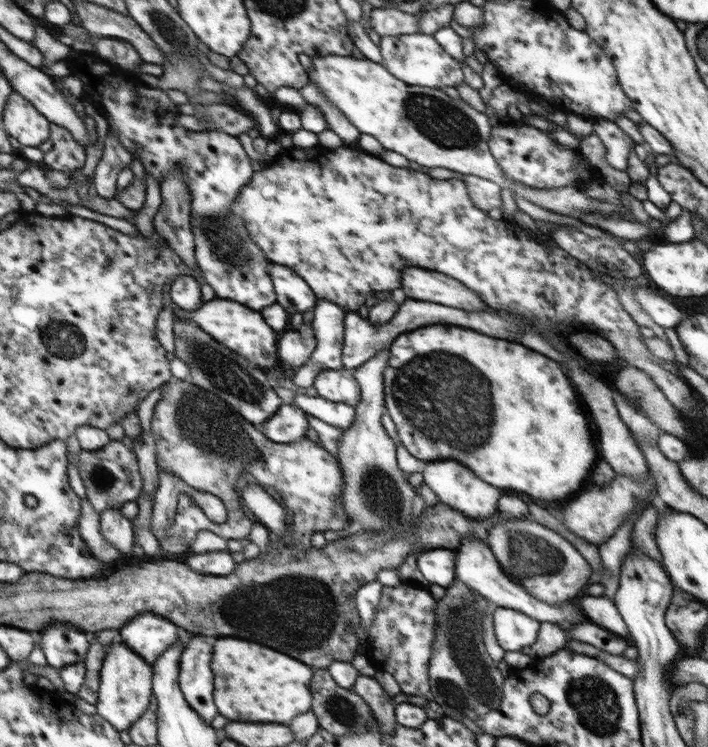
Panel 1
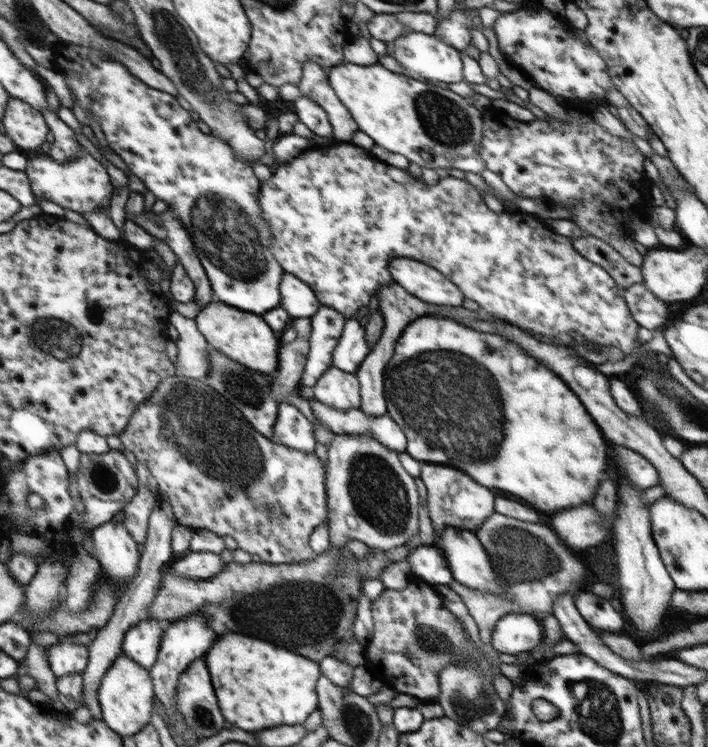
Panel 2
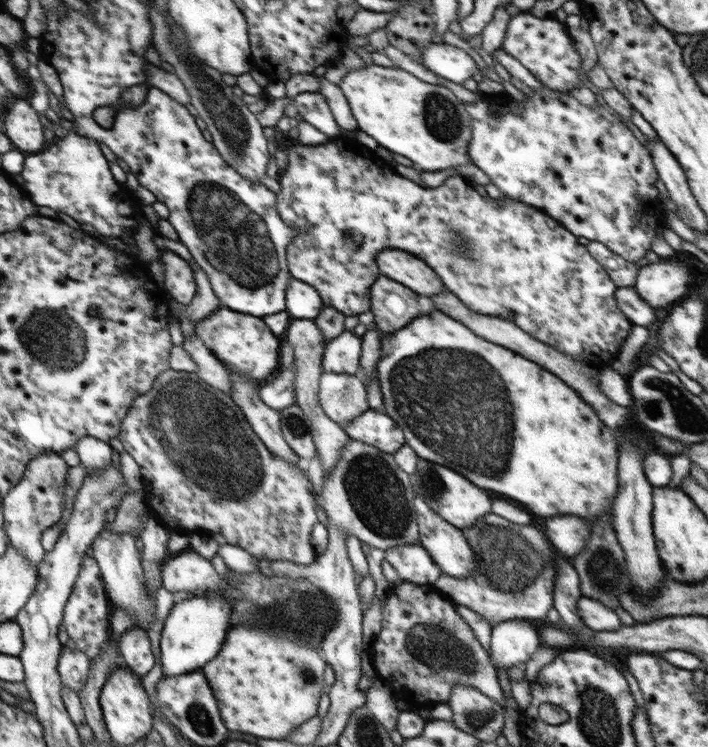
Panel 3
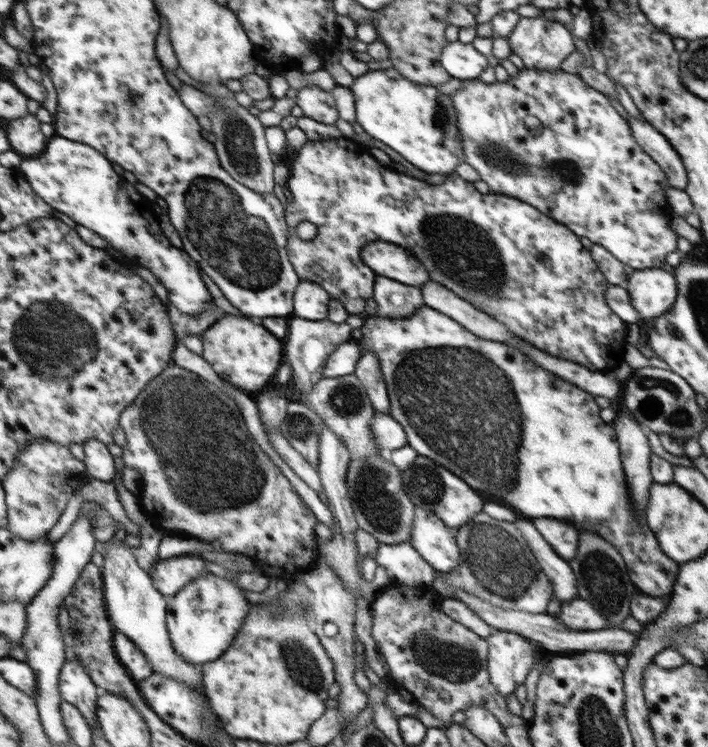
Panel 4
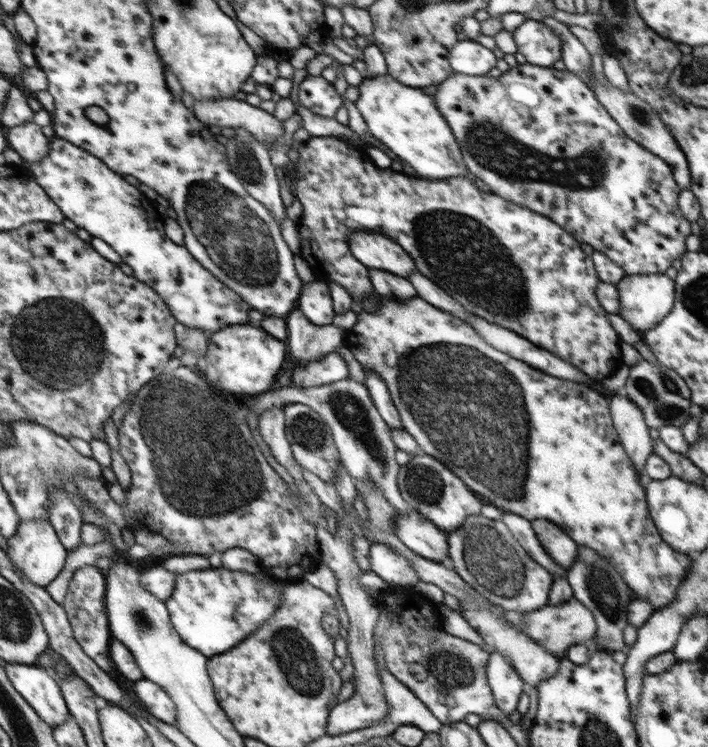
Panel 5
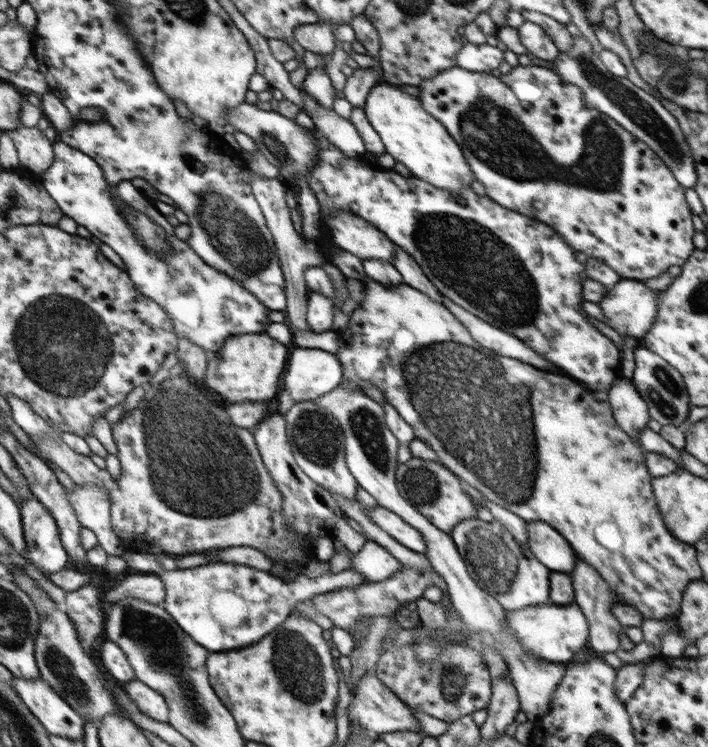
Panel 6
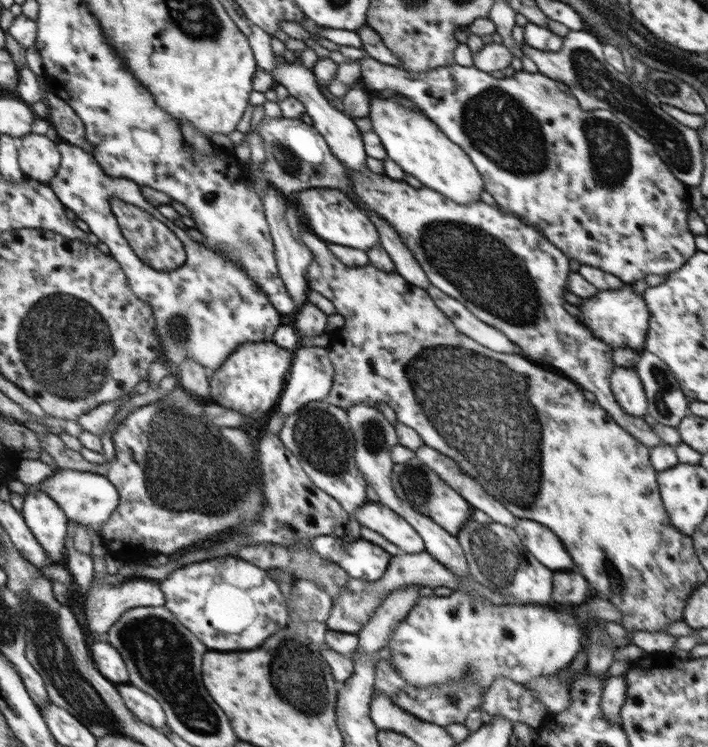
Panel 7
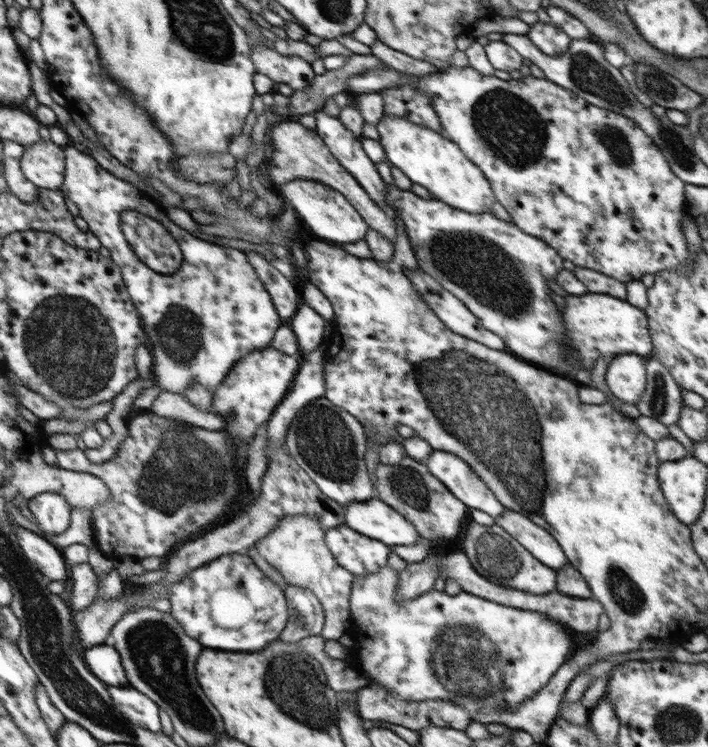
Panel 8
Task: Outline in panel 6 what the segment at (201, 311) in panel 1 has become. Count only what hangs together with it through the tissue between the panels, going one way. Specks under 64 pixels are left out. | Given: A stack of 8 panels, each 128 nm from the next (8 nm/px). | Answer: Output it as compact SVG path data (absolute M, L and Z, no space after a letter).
M266 333L231 336L224 341L215 357L207 361L207 371L202 384L232 403L275 400L288 354L286 345L280 344Z

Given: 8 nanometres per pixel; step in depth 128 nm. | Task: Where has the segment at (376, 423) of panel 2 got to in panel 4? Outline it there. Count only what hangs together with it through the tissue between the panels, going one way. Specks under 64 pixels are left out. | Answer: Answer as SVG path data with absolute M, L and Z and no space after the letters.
M375 412L371 422L371 433L381 450L387 454L408 444L403 426L398 424L389 414Z

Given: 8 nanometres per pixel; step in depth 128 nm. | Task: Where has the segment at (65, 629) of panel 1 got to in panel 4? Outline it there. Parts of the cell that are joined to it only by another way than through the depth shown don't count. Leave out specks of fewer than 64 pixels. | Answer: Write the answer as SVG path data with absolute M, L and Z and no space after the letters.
M65 661L59 672L58 690L62 700L76 706L86 720L89 720L91 730L94 731L99 688L80 661Z

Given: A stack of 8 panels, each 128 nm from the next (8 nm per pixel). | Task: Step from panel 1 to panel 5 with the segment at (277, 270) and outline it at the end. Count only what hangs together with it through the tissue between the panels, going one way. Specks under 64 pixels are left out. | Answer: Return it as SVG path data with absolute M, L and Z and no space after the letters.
M314 280L303 283L296 306L312 324L324 326L332 324L335 310L329 291L329 285L324 280Z

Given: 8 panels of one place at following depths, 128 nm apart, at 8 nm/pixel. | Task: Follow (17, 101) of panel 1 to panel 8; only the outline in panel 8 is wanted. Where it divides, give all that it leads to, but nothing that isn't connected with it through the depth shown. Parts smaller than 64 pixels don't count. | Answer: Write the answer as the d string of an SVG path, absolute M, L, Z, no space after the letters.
M52 141L36 142L23 152L20 166L24 177L39 188L60 190L65 183L64 150Z

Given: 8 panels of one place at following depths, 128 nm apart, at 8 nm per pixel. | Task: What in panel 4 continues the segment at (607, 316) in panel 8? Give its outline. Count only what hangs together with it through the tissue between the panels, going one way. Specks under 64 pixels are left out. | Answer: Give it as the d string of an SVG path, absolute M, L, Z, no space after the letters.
M660 268L632 270L625 289L641 321L663 315L678 296L675 275Z

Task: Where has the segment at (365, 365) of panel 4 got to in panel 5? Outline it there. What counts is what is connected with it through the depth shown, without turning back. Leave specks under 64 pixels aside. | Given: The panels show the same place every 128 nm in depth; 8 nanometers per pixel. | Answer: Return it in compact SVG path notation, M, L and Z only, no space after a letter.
M364 370L366 389L369 390L369 395L374 401L375 407L378 409L380 416L386 421L390 428L403 429L402 419L400 418L398 409L393 403L391 394L386 387L386 384L378 374Z

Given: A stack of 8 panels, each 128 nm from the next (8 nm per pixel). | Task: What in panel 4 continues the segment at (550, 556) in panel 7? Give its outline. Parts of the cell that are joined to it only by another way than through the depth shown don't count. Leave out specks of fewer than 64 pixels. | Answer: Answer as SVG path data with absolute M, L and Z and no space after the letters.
M554 518L544 520L532 520L536 530L542 534L545 541L564 559L572 560L576 556L580 532L572 526L566 526L564 522L558 522Z

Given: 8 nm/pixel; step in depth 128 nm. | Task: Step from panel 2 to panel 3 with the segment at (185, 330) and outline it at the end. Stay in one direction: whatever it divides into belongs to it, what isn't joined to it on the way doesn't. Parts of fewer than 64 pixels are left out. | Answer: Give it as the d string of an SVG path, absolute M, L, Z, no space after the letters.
M194 334L192 337L185 339L182 346L186 349L186 352L189 352L194 362L197 362L196 376L213 388L230 395L232 386L230 386L229 371L200 340L200 337Z

